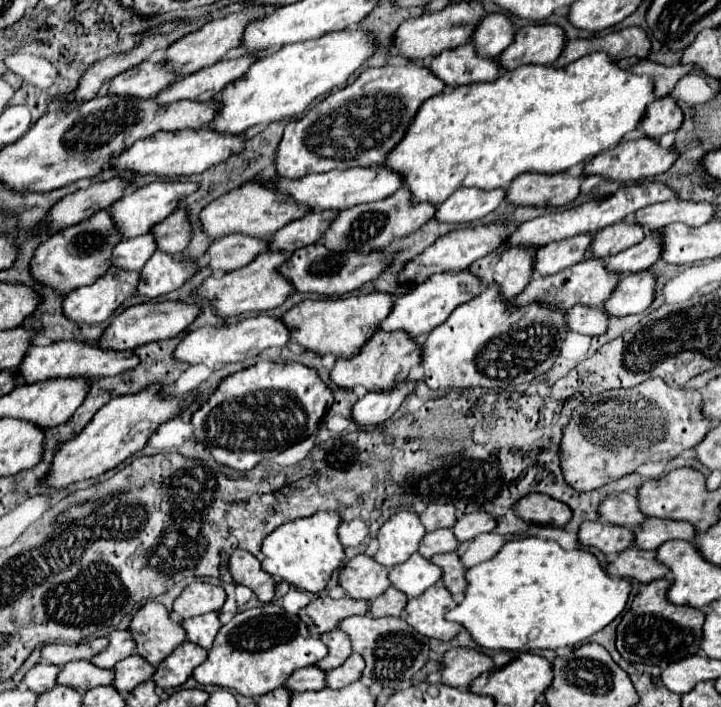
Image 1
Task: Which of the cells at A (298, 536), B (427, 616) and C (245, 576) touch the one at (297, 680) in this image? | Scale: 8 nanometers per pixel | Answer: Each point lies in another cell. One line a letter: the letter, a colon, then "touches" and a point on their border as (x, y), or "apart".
A: apart
B: apart
C: apart

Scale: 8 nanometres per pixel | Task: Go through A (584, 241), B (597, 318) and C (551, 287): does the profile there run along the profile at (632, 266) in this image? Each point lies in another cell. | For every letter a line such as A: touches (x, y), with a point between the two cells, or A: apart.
A: apart
B: apart
C: touches (611, 270)

